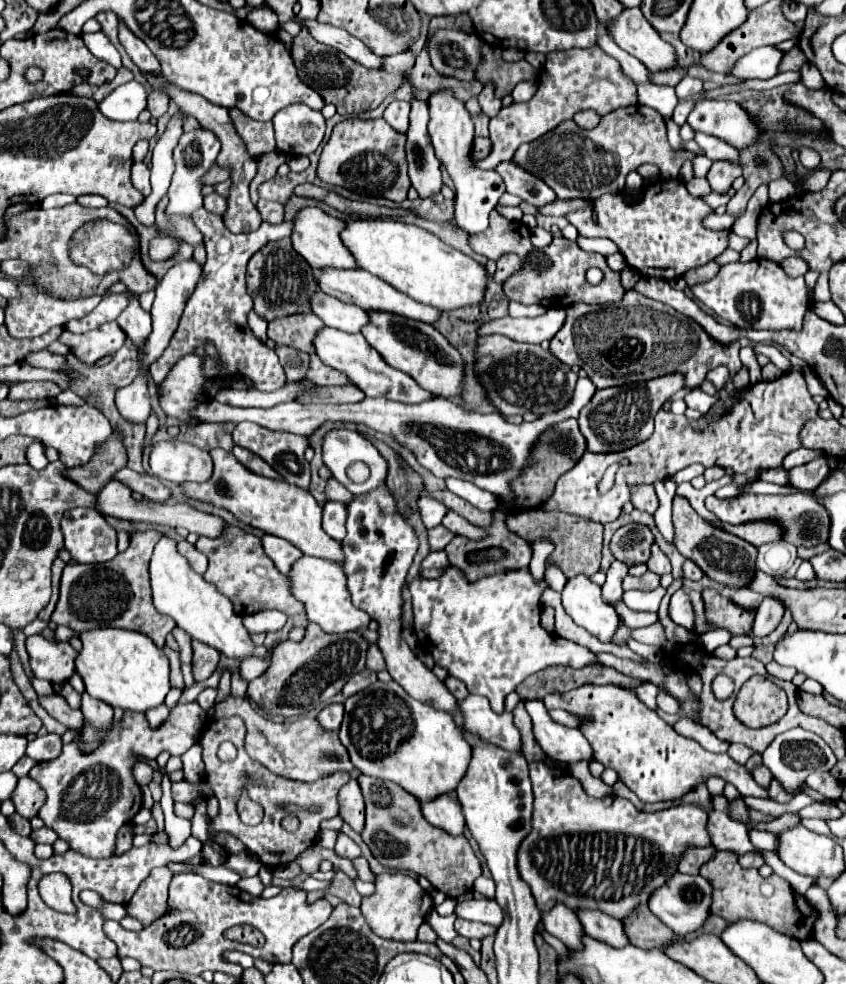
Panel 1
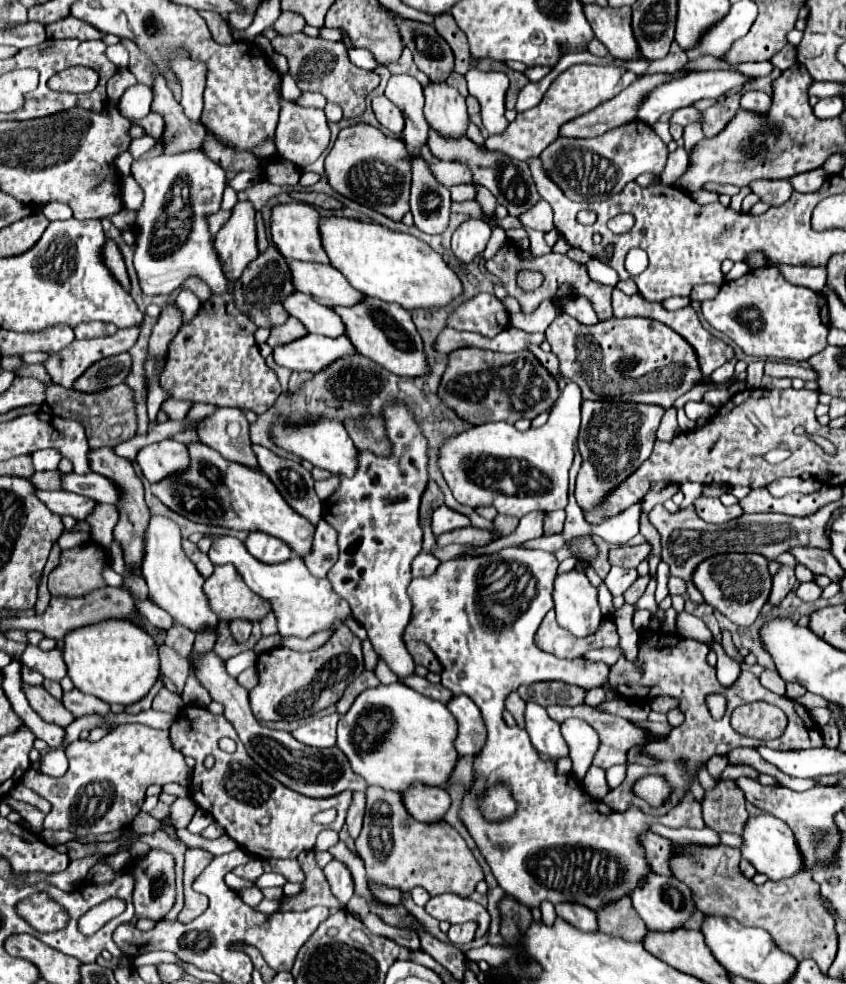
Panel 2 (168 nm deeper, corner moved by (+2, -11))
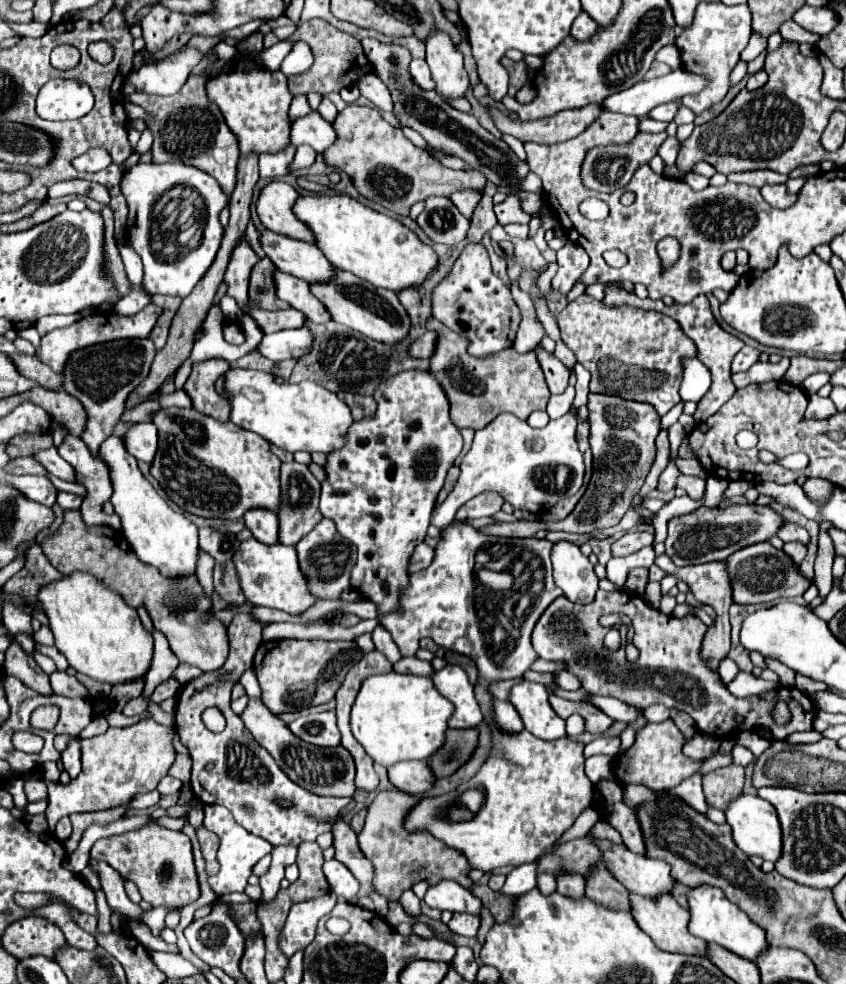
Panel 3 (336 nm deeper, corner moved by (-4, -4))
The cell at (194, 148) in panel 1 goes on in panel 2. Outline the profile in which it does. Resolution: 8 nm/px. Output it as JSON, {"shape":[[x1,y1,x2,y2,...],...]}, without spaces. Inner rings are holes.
{"shape":[[188,151,182,155,158,155,154,159,138,159,132,163,132,177,136,179,136,183,142,187,144,191,144,201,142,207,136,211,136,247,134,247,134,267,136,267,136,275,138,275,138,283,144,295,170,295,174,289,178,289,188,277,198,277,204,283,210,285,210,289,214,295,224,295,228,281,222,275,222,267,218,261,218,253,214,249,214,237,208,229,208,215,218,213,220,211,220,203,222,203,222,193,226,187,226,173,224,169,214,163,212,159,208,159,206,153,202,151],[176,183,184,183,186,185,186,207,190,205,190,215,186,215,184,219,174,219,170,221,166,217,166,205,170,201,170,193,172,187]]}

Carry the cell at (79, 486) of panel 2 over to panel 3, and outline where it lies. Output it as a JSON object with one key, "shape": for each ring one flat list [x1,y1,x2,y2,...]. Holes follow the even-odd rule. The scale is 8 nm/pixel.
{"shape":[[54,446,48,448,48,450,44,450,44,452,38,452,34,458,40,464,44,464,44,468,50,474,54,474,54,476,58,476,58,478,62,478,66,482,76,482,76,470,58,454,58,450]]}

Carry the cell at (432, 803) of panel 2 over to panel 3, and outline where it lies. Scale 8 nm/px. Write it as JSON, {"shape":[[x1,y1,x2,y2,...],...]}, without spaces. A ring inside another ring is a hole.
{"shape":[[398,762,388,768,388,778,390,784,396,786,400,792,418,792,426,794,430,788,436,784,436,776,432,776,432,770,428,768,426,762]]}

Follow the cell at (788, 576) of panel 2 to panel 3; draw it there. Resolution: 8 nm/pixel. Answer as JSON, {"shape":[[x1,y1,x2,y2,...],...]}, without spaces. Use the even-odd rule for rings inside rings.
{"shape":[[788,542,788,544,784,544,784,552,786,552,786,556,792,558,792,562,796,566,800,566,802,560,804,560,804,556,806,556,806,546,802,546,798,542]]}

